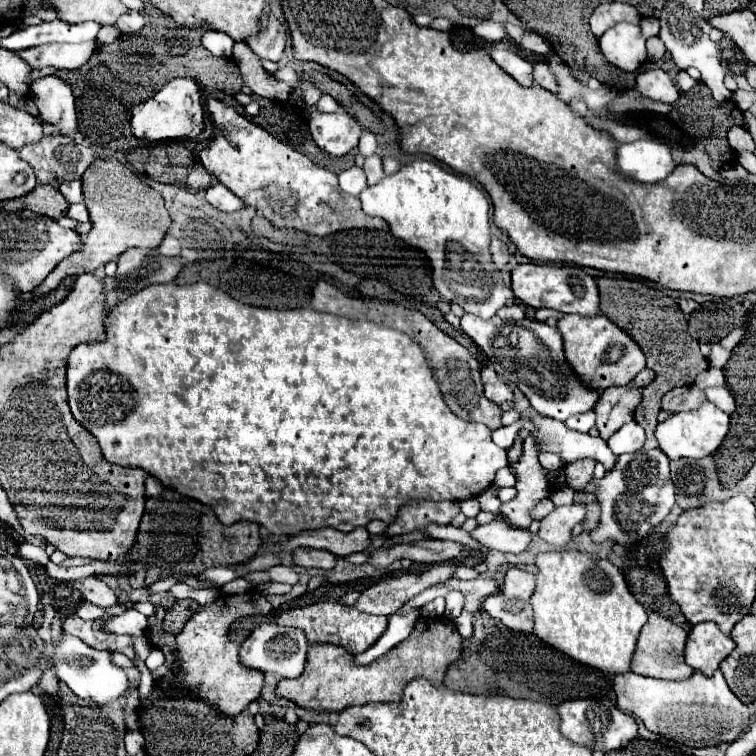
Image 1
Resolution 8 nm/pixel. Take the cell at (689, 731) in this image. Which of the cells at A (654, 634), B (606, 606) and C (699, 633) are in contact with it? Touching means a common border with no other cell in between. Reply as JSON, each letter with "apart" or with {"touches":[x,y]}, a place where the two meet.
{"A":{"touches":[660,678]},"B":{"touches":[620,673]},"C":{"touches":[704,674]}}

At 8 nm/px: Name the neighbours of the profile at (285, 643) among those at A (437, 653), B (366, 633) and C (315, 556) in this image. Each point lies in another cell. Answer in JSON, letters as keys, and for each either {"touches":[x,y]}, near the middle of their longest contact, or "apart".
{"A":{"touches":[302,670]},"B":{"touches":[294,627]},"C":"apart"}

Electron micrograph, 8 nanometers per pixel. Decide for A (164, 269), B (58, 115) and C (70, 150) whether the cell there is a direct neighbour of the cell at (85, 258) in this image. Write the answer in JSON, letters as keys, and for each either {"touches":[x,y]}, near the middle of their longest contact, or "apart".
{"A":{"touches":[136,247]},"B":"apart","C":{"touches":[87,168]}}

